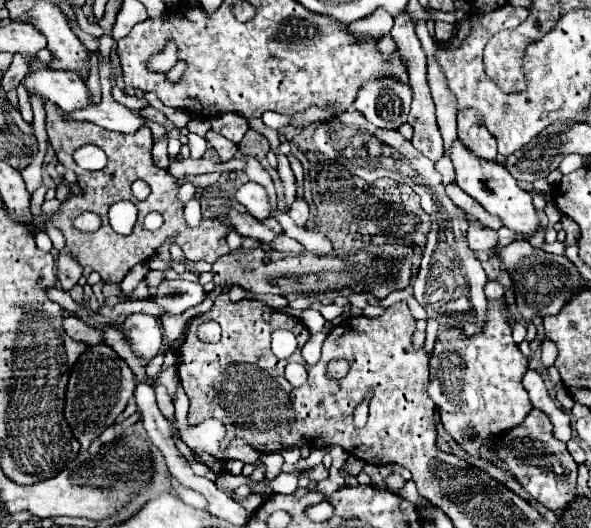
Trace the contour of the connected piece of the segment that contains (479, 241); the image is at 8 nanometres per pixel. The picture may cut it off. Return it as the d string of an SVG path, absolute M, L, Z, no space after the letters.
M470 225L468 227L468 245L472 251L490 251L496 247L496 241L498 241L498 235L492 231L492 229L486 229L482 225Z

